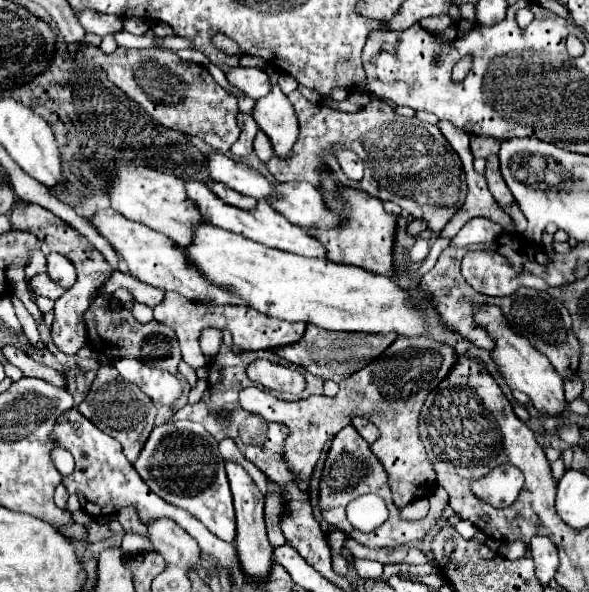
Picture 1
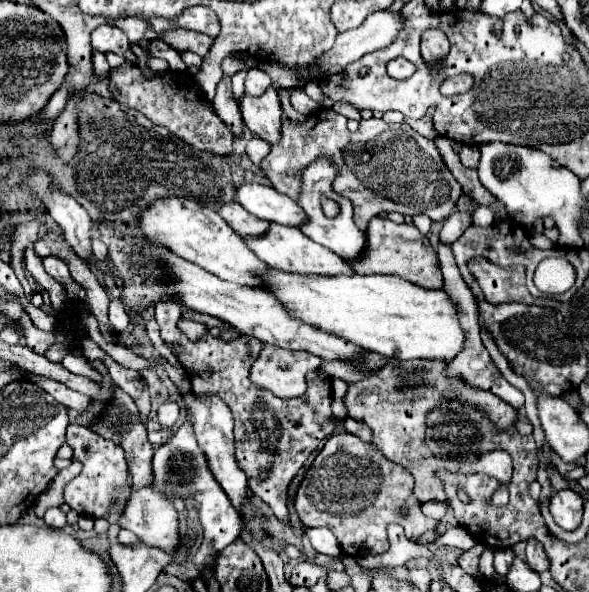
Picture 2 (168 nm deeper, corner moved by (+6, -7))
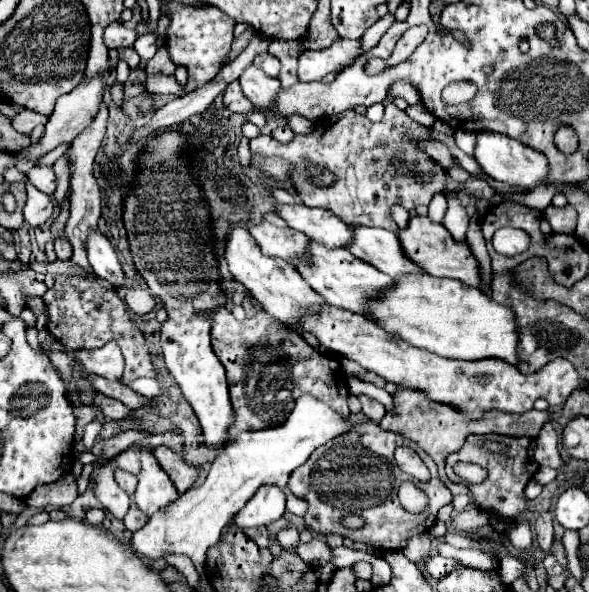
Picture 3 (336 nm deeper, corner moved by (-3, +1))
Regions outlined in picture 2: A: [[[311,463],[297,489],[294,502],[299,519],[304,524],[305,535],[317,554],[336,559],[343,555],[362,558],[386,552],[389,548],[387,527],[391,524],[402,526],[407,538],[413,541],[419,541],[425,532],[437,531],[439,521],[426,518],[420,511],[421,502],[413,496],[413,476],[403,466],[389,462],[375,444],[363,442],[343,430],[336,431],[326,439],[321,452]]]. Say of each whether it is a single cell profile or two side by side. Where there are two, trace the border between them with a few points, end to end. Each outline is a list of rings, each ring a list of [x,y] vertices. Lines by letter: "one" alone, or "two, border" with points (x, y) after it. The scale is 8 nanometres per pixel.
A: two, border (305, 528), (327, 527), (336, 538), (343, 554)

